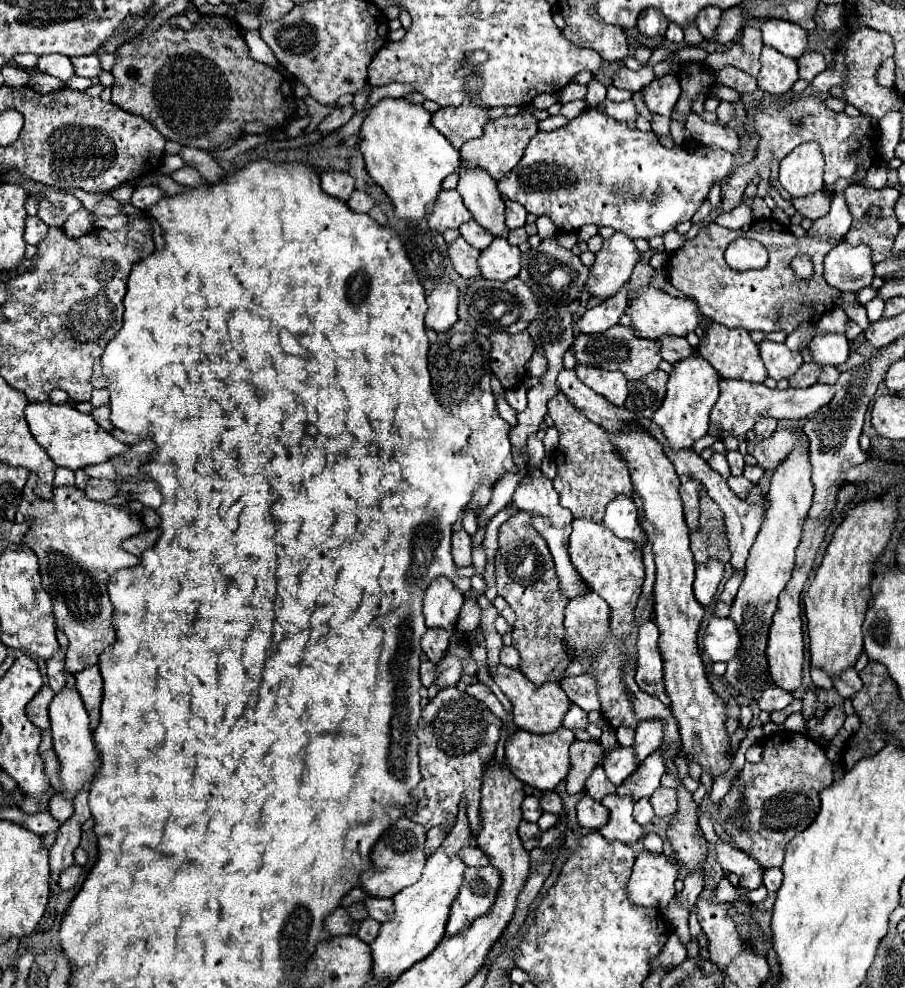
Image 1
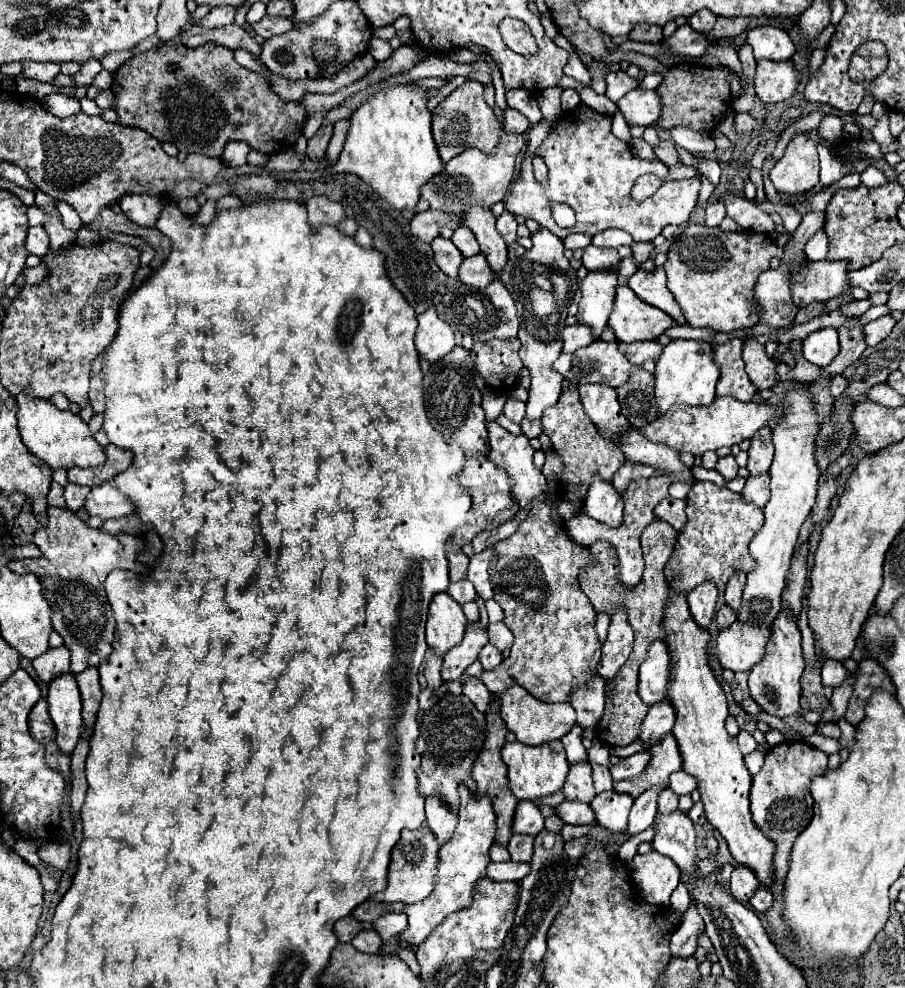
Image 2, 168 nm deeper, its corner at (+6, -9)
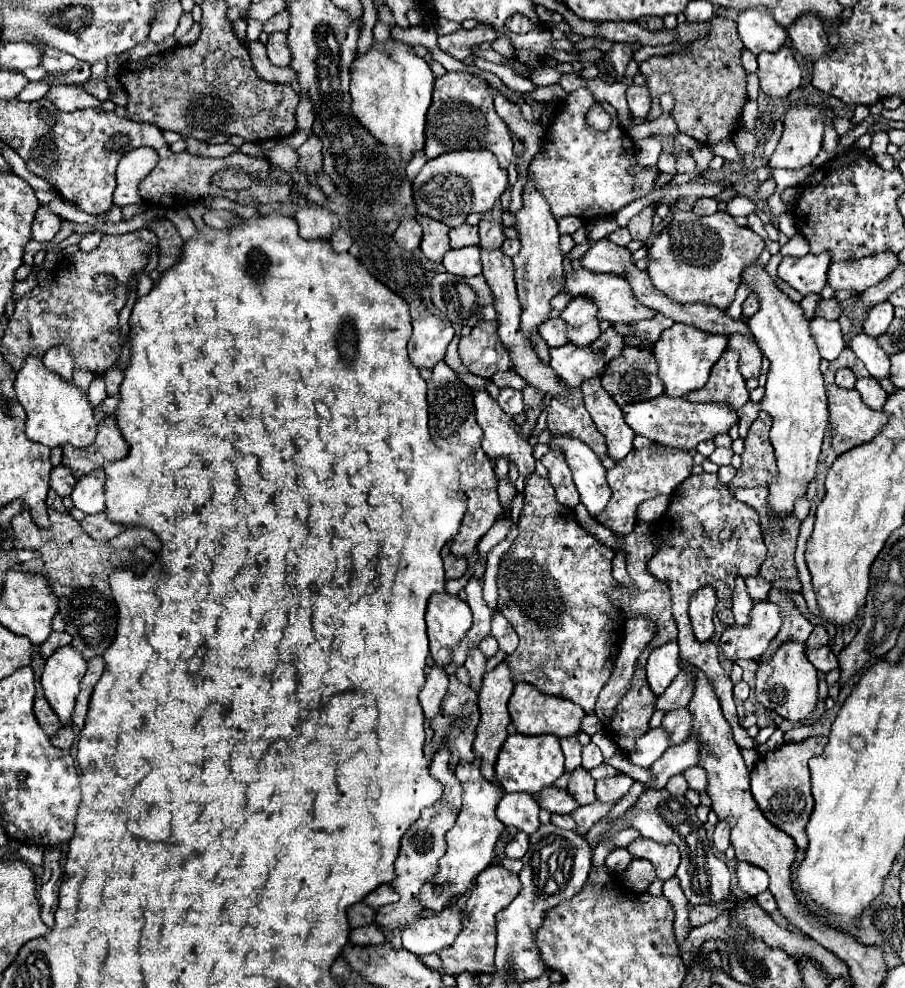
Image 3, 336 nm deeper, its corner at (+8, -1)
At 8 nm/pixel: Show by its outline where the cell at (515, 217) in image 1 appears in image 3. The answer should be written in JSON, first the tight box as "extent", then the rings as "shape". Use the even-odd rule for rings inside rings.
{"extent":[479,220,505,248],"shape":[[[481,220],[479,222],[479,236],[481,236],[481,248],[499,248],[505,242],[505,224],[493,222],[493,220]]]}

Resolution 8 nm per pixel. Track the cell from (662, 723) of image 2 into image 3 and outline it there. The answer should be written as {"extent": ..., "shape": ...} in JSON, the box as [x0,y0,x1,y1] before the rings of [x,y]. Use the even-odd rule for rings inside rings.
{"extent":[655,670,693,712],"shape":[[[681,670],[667,688],[667,692],[657,696],[655,710],[673,712],[677,708],[685,708],[691,700],[691,694],[693,694],[693,674]]]}

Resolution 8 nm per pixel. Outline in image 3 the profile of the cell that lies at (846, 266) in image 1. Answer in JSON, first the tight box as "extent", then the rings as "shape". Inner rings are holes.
{"extent":[779,252,831,296],"shape":[[[829,252],[823,254],[807,254],[803,258],[783,258],[779,264],[779,278],[785,280],[791,288],[801,292],[803,296],[811,292],[821,292],[827,284],[827,270],[831,266]]]}

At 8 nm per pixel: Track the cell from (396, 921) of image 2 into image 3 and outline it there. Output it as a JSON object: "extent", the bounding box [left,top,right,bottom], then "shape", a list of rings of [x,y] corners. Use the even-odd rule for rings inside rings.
{"extent":[401,906,461,956],"shape":[[[457,906],[445,908],[437,916],[425,916],[413,924],[405,924],[401,928],[403,948],[421,956],[439,952],[445,946],[451,946],[455,934],[461,928],[461,910]]]}

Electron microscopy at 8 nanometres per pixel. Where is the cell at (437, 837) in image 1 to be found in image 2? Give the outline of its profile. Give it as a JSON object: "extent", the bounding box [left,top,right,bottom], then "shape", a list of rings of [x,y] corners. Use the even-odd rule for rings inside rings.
{"extent":[425,796,457,844],"shape":[[[431,796],[425,802],[425,812],[427,812],[427,824],[433,830],[433,834],[437,836],[439,844],[445,844],[455,828],[457,828],[457,812],[453,812],[439,796]]]}

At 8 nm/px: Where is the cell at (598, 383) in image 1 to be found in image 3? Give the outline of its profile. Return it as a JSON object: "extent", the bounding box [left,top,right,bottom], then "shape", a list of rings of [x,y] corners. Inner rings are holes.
{"extent":[581,378,635,460],"shape":[[[599,378],[583,380],[581,390],[587,412],[591,414],[597,430],[607,438],[609,456],[613,460],[623,460],[633,450],[635,438],[635,432],[623,418],[623,410],[615,400],[611,400],[611,396],[607,396]]]}

